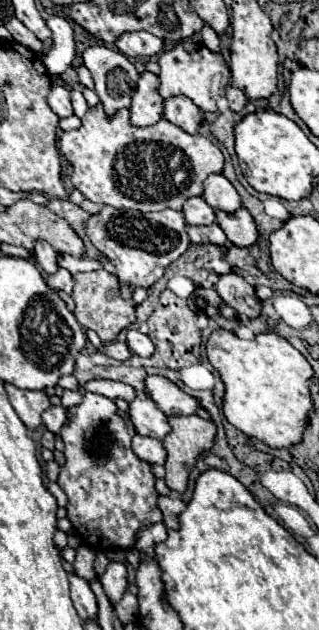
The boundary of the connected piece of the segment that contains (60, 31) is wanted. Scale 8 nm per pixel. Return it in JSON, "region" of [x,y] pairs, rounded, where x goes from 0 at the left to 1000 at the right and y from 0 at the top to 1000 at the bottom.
{"region":[[[157,27],[144,40],[163,49],[169,75],[132,92],[150,117],[201,116],[238,87],[232,75],[232,46],[204,27]]]}

